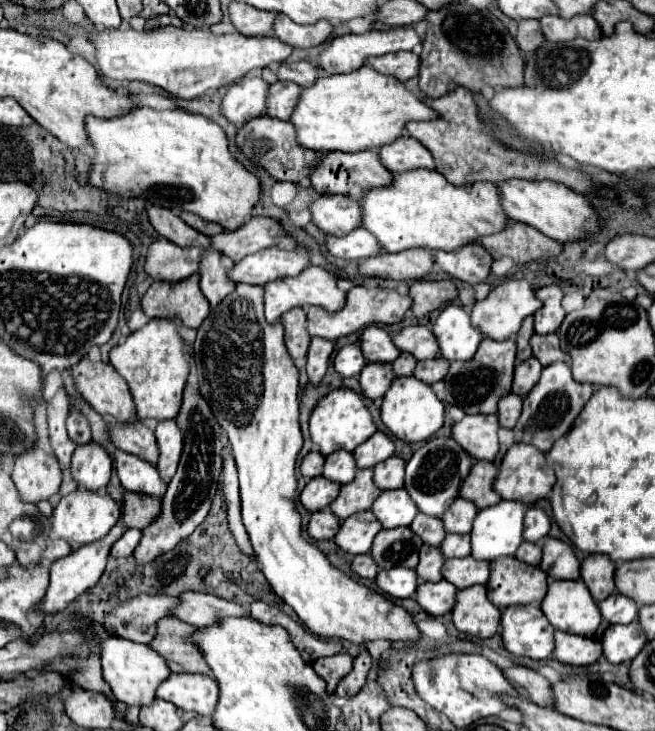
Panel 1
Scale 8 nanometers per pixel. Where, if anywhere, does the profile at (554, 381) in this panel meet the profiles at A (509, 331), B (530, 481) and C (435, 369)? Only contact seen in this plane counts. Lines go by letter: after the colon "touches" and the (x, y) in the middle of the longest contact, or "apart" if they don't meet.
A: apart
B: touches (531, 444)
C: apart

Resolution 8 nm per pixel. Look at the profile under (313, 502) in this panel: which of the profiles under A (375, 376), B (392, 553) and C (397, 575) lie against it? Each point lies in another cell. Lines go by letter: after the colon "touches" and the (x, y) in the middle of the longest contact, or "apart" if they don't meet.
A: apart
B: apart
C: apart

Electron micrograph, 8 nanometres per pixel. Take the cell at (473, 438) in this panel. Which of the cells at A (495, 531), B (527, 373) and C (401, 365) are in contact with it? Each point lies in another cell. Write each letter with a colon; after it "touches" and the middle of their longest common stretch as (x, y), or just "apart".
A: apart
B: apart
C: apart

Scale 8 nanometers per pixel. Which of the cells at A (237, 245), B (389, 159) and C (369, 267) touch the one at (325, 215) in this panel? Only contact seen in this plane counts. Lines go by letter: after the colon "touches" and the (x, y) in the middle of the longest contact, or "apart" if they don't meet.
A: apart
B: apart
C: apart

